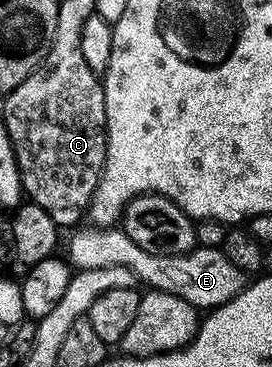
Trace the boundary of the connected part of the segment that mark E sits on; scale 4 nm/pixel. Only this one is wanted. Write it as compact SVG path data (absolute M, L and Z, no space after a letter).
M96 227L83 229L74 231L72 233L74 235L69 242L67 260L72 267L79 270L92 270L93 268L124 266L134 272L140 283L144 282L144 287L169 292L173 296L181 296L181 300L189 300L189 304L193 304L203 312L210 312L216 306L224 306L229 300L236 298L249 282L248 275L244 274L241 268L237 268L237 264L230 262L223 254L222 249L215 246L205 247L200 245L183 255L153 255L151 252L145 252L143 248L139 248L121 228Z

